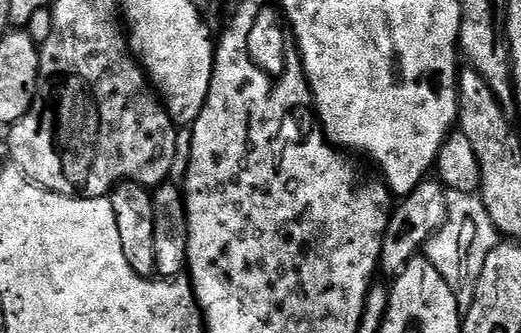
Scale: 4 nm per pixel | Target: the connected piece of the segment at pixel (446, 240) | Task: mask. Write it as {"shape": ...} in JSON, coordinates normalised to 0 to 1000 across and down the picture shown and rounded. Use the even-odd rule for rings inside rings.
{"shape":[[[864,571],[858,580],[858,613],[862,646],[854,682],[821,730],[820,772],[846,820],[850,841],[858,841],[877,922],[891,937],[904,925],[912,901],[919,817],[927,817],[935,769],[954,742],[958,706],[942,673],[942,649],[935,649],[935,625],[916,583]]]}

